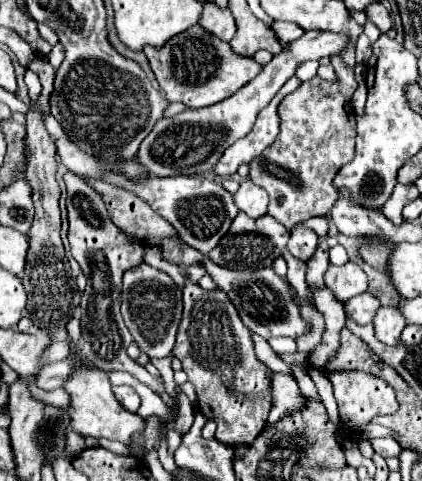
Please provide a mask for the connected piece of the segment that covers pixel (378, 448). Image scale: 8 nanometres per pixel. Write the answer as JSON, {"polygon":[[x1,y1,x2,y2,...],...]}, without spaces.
{"polygon":[[389,436,387,438,371,438,369,442,371,442,373,450,377,454,381,454,383,458,387,458,387,456,399,456,399,452,401,452,401,446,397,444,397,440,393,440]]}

